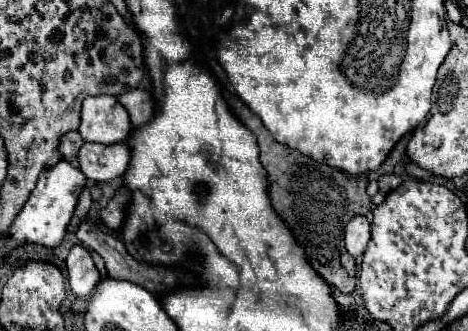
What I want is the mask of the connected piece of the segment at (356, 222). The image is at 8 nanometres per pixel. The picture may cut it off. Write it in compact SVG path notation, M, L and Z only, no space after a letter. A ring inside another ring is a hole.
M363 215L353 217L345 227L345 247L347 247L349 255L359 259L365 253L369 239L371 239L371 227L369 227L367 217L363 217Z

